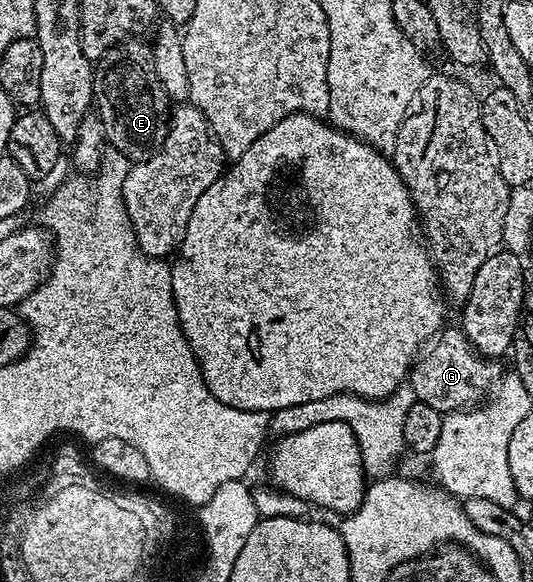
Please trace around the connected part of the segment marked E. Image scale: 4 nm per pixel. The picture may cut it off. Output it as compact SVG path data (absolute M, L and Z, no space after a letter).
M125 40L114 48L110 48L94 66L92 93L94 106L98 111L100 123L104 126L104 137L111 149L125 154L129 163L146 162L150 155L163 144L168 135L168 119L170 117L170 99L166 88L162 88L162 80L158 80L158 72L154 68L154 56L151 45L146 41L132 42Z

